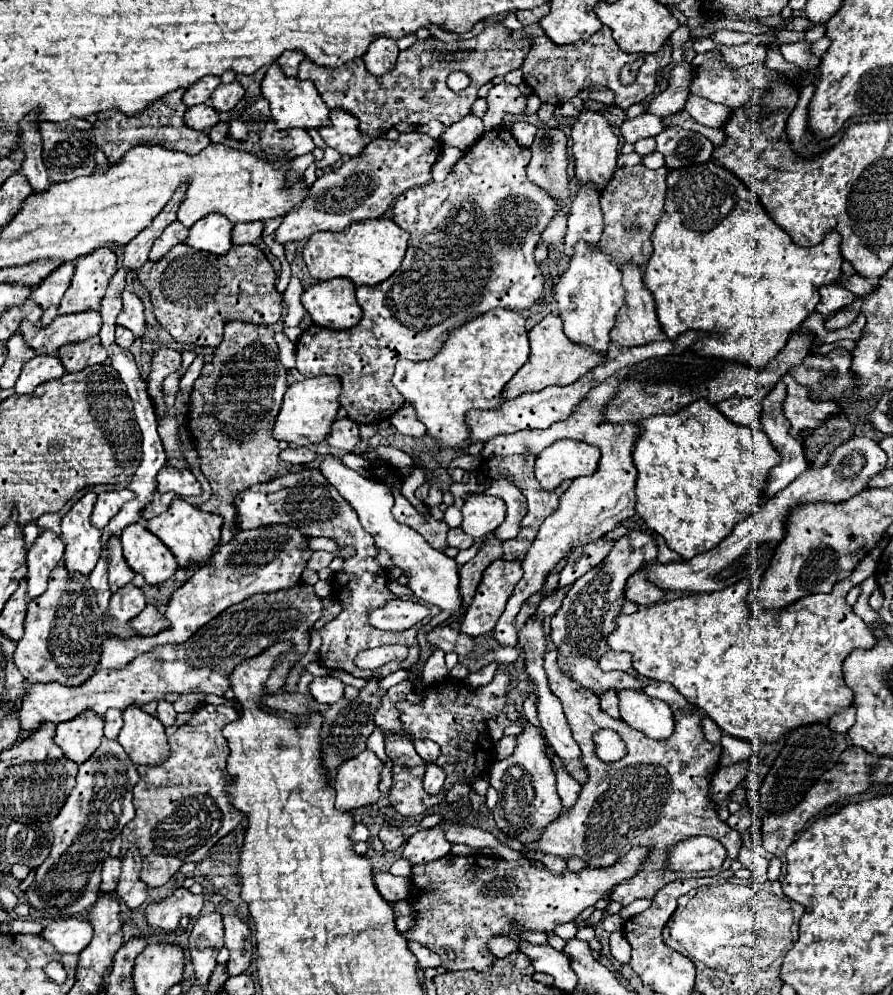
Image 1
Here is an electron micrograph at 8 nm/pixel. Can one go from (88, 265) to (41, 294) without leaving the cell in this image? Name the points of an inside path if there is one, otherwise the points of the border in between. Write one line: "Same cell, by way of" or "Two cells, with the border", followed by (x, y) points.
Two cells, with the border (58, 315), (59, 304), (67, 288), (71, 285), (71, 280), (75, 273), (75, 262)

